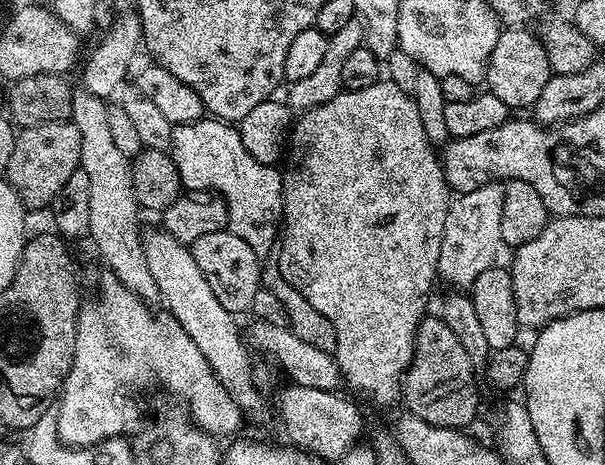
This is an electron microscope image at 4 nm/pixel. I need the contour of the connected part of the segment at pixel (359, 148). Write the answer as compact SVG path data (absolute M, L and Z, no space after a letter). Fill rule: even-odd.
M380 81L369 85L369 89L357 89L356 91L348 91L346 89L339 92L337 97L333 97L333 101L325 101L325 105L317 105L313 109L302 112L294 120L293 130L290 132L289 154L286 156L287 171L282 172L283 176L283 221L281 224L281 242L277 247L277 262L281 269L281 277L285 277L285 281L289 281L289 285L293 285L293 289L297 289L297 293L301 293L301 297L305 297L305 301L309 301L309 305L313 305L313 309L317 309L317 313L322 313L324 317L329 317L329 322L333 324L333 329L337 329L337 349L334 351L335 364L339 366L339 373L344 384L347 383L355 391L360 391L365 398L371 403L376 403L379 407L387 407L391 402L398 400L401 395L401 384L404 375L406 375L409 365L415 356L415 334L419 328L419 322L425 318L425 312L428 310L427 298L431 295L431 286L437 283L439 274L439 258L441 257L441 237L445 233L445 217L447 216L447 206L451 204L453 195L449 190L445 177L443 176L443 165L440 156L437 154L436 148L425 137L425 125L421 125L421 113L417 113L417 105L410 94L401 89L397 89L397 85L393 85L390 81Z

